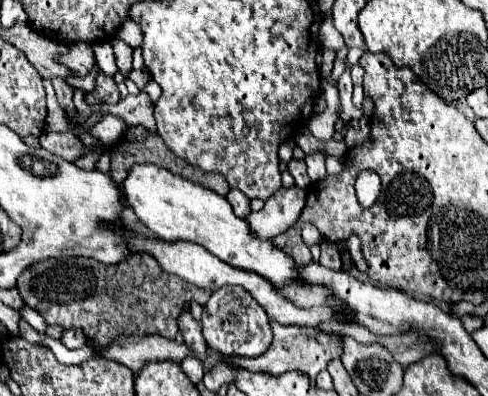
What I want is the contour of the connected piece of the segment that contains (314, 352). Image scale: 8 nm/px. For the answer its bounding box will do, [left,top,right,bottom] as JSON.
[202,319,342,379]

